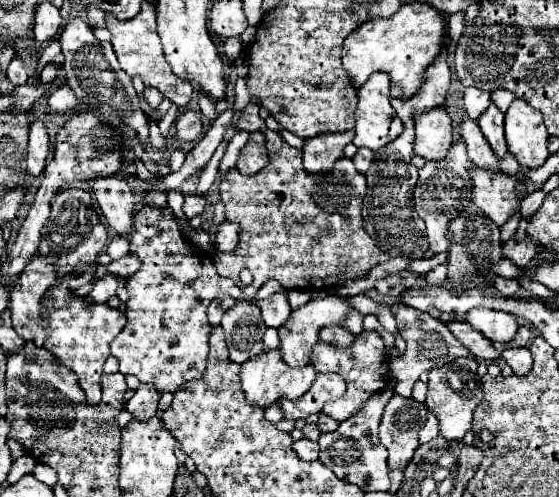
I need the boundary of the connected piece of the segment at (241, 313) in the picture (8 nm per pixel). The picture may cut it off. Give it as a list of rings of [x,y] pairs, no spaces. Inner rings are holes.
[[[252,301],[236,303],[224,313],[220,325],[224,329],[232,361],[244,363],[262,351],[262,337],[268,327],[262,321],[260,309]]]

